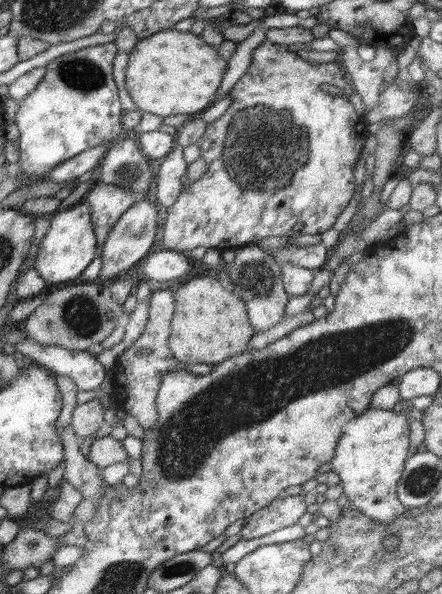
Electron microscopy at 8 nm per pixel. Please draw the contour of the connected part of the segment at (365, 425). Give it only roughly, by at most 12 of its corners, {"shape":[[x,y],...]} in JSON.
{"shape":[[369,407],[329,462],[349,504],[385,526],[409,454],[407,414]]}

